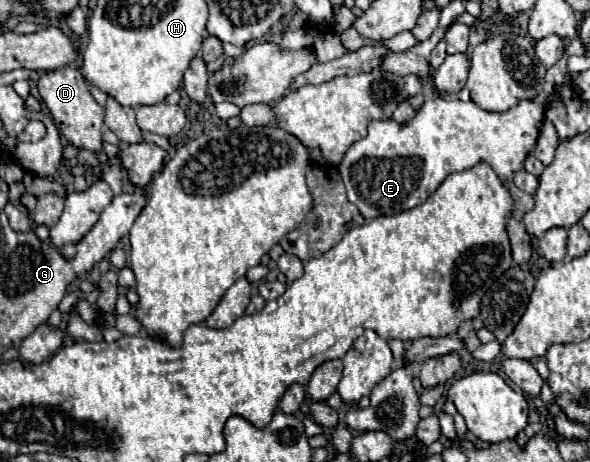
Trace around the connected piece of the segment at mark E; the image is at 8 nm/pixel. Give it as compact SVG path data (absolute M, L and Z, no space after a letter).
M429 97L407 123L397 123L393 119L371 121L367 137L353 143L339 165L339 173L347 189L347 199L365 219L403 213L421 205L445 181L447 175L471 169L479 161L489 163L499 179L507 183L515 171L523 169L523 159L533 151L543 113L545 105L535 101L521 101L517 107L505 113L489 113L477 107L473 101L461 101L457 97Z

